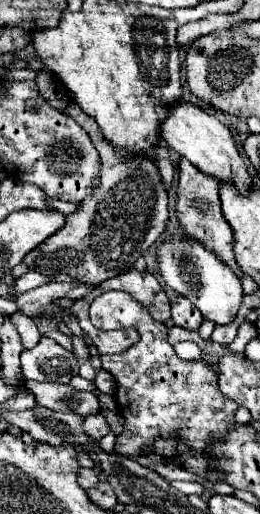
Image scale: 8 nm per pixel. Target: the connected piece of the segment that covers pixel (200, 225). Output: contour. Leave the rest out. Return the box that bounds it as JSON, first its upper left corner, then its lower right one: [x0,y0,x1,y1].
[176,158,242,276]

